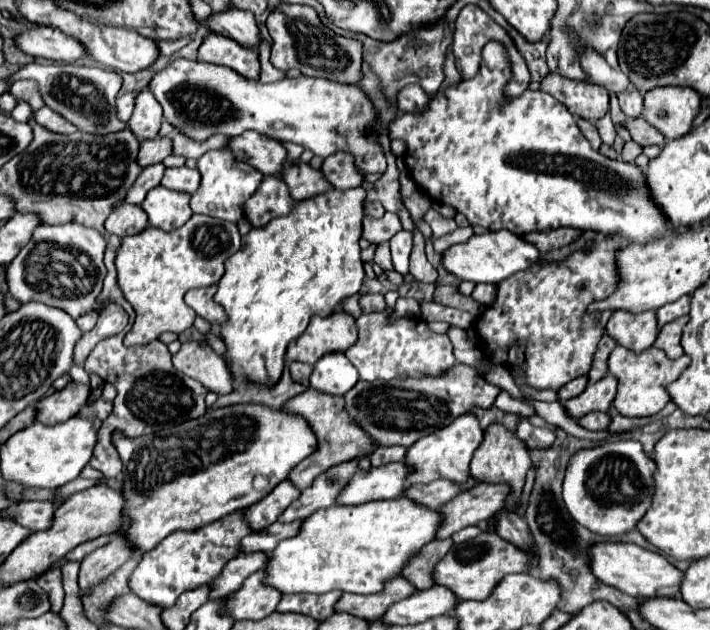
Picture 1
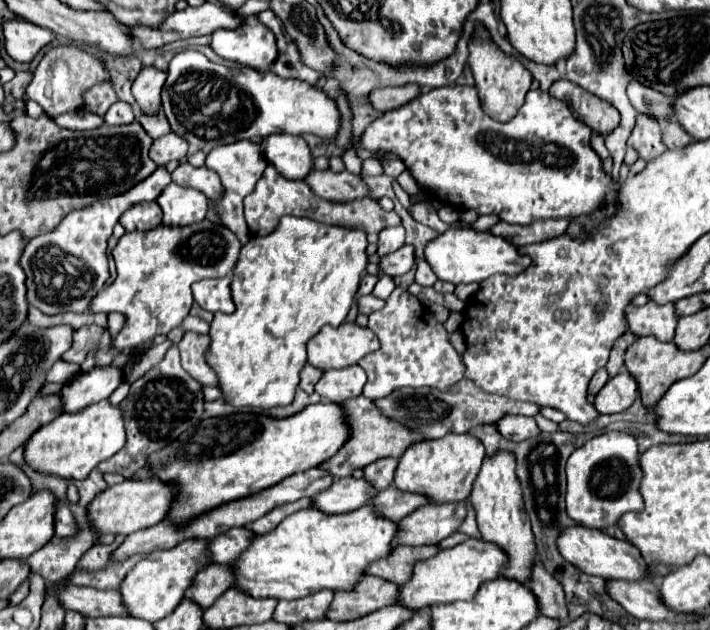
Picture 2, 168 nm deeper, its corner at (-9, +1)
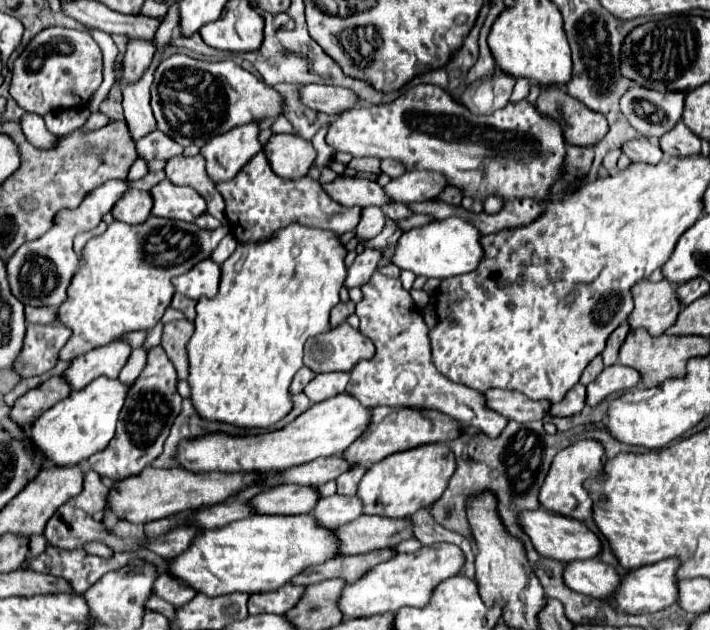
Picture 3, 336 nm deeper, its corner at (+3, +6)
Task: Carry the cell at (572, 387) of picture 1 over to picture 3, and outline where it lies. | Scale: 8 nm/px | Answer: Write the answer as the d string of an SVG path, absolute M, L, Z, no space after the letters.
M598 355L596 359L592 359L592 363L584 369L584 373L582 373L582 377L580 377L580 383L582 385L588 385L590 381L594 381L596 377L598 377L598 373L604 369L604 365L602 365L602 357Z

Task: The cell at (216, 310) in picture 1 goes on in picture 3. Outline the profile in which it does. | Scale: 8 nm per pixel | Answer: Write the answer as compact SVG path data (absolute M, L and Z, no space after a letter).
M212 259L200 261L192 271L172 279L174 289L190 299L200 299L202 295L214 297L218 293L218 281L220 281L220 265L216 265Z

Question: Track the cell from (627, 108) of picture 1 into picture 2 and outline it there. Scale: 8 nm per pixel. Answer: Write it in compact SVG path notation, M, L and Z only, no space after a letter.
M638 114L636 128L632 130L632 136L628 138L628 146L636 148L640 158L644 158L644 160L658 158L666 150L666 146L662 144L660 132L662 132L662 128L660 128L658 120L652 120L650 116Z

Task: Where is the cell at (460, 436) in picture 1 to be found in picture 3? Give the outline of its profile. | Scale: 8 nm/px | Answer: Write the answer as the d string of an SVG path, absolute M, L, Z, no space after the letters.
M442 443L422 445L412 451L390 455L388 459L382 459L380 463L372 465L366 471L364 479L360 481L356 497L362 501L364 505L362 513L366 515L404 519L414 515L418 509L430 507L434 501L438 501L454 471L456 461L446 445Z

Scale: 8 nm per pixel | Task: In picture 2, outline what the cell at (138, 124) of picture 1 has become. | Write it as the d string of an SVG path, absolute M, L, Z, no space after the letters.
M142 68L136 82L132 84L132 94L142 114L156 116L162 110L160 92L162 92L164 82L166 82L166 72L160 72L156 68Z

